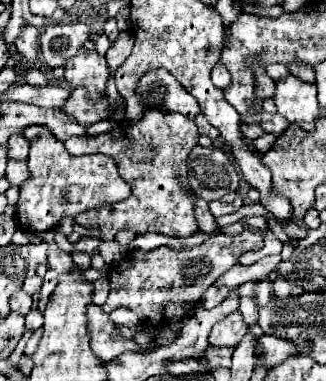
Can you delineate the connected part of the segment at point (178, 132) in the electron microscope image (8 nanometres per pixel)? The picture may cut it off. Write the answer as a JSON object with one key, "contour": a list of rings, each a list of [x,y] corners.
{"contour":[[[148,109],[146,115],[142,117],[142,121],[138,123],[122,123],[118,129],[112,129],[108,133],[102,135],[88,135],[88,137],[70,137],[66,139],[64,147],[68,149],[68,153],[74,155],[92,155],[92,153],[102,153],[108,155],[116,161],[118,165],[118,173],[120,177],[130,185],[132,193],[130,197],[126,197],[124,201],[112,203],[112,205],[104,205],[98,209],[90,209],[86,213],[80,213],[74,221],[82,227],[90,227],[90,229],[98,229],[98,237],[102,241],[114,241],[116,233],[122,229],[132,229],[136,233],[162,233],[168,237],[190,237],[192,233],[196,233],[198,225],[194,219],[194,201],[186,195],[186,157],[192,151],[192,147],[196,145],[198,139],[198,129],[194,125],[194,121],[182,117],[180,113],[166,113],[166,111],[158,111],[158,109]]]}

